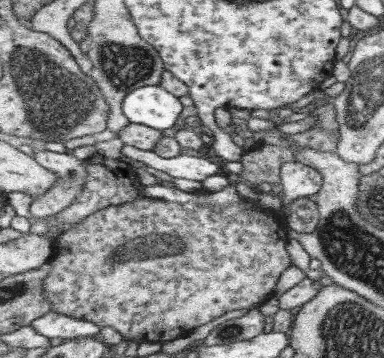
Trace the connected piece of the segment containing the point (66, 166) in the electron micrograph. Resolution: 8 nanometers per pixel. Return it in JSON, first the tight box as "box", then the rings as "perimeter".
{"box":[28,149,85,218],"perimeter":[[[33,149],[31,155],[36,163],[52,172],[57,178],[55,184],[38,199],[30,203],[28,212],[32,217],[44,218],[55,215],[68,207],[81,192],[85,182],[83,161],[72,154]]]}

